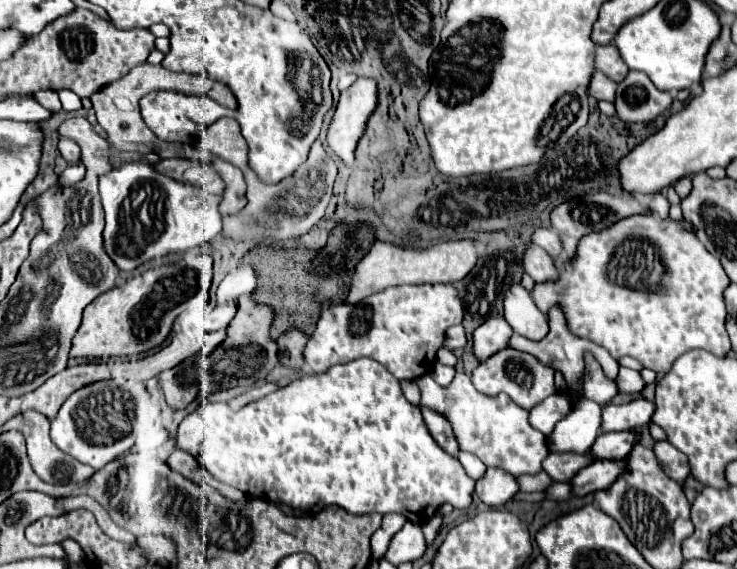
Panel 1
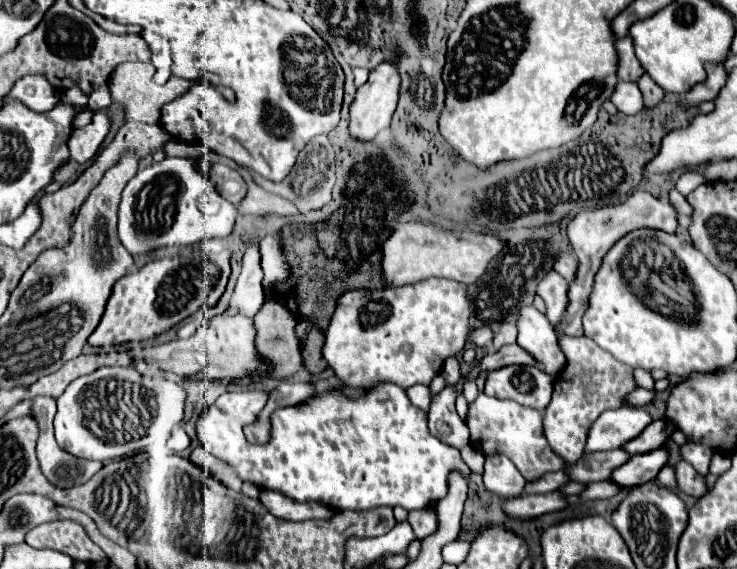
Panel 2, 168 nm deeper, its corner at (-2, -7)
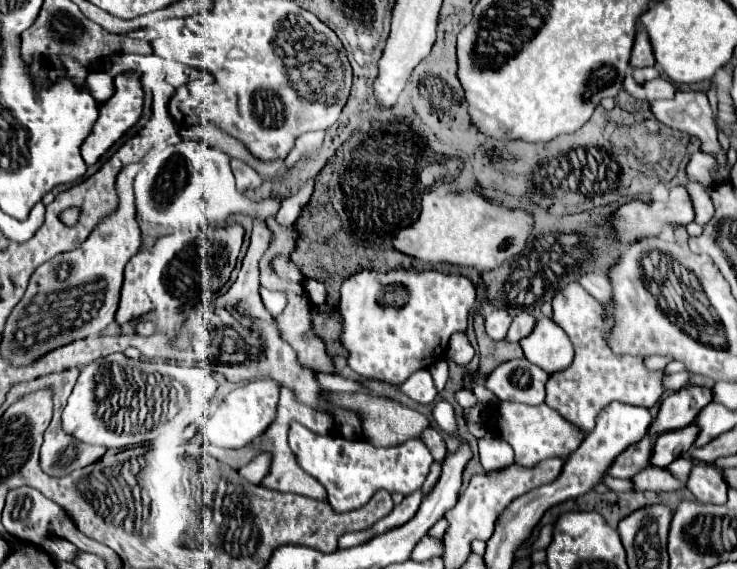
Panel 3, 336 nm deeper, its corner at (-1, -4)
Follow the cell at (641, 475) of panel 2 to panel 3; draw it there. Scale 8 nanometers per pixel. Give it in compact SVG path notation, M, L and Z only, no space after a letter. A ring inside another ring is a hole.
M695 423L687 425L685 429L675 429L675 431L667 431L667 433L659 435L655 449L653 449L651 463L655 467L671 465L677 457L681 457L689 451L689 447L695 443L697 435L699 435L699 429L695 429Z

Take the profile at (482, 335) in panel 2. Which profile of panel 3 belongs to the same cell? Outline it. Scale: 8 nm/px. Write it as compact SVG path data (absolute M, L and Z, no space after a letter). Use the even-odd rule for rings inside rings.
M505 309L493 311L493 313L487 315L487 319L485 319L487 335L489 335L491 339L497 339L497 341L499 341L499 339L505 339L511 321L513 321L513 319L511 319L511 315L509 315Z

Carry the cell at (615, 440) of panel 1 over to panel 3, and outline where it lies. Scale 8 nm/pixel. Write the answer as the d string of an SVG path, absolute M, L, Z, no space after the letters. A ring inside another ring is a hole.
M697 385L683 387L681 391L669 395L661 403L657 421L653 421L649 433L655 431L663 433L691 425L699 415L699 409L703 409L703 405L709 405L711 401L713 401L713 391L709 387L697 387Z

